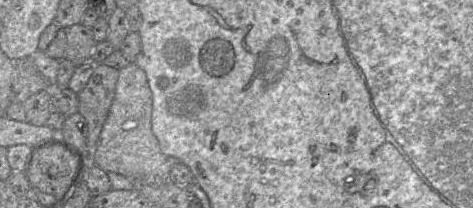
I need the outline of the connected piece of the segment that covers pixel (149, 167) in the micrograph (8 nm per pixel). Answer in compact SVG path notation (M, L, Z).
M135 63L119 70L115 96L99 135L94 165L105 172L115 172L130 180L163 184L170 179L172 158L166 156L151 127L152 92L145 72Z

